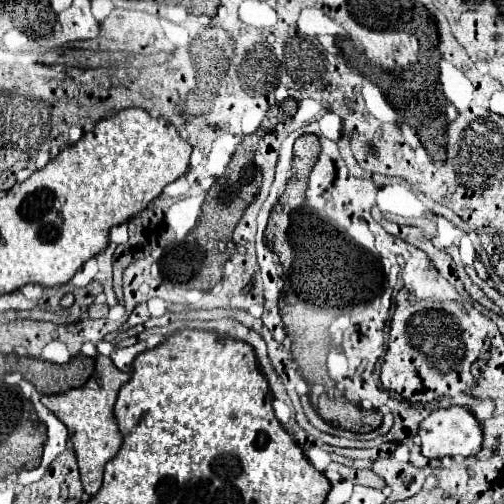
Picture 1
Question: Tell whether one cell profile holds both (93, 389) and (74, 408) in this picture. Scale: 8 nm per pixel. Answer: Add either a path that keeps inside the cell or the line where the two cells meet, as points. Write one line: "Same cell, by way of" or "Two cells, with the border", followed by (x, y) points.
Same cell, by way of (85, 402)

